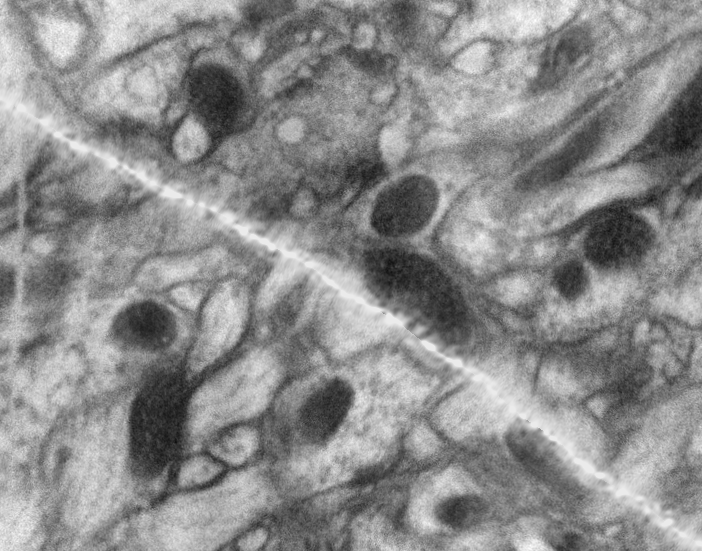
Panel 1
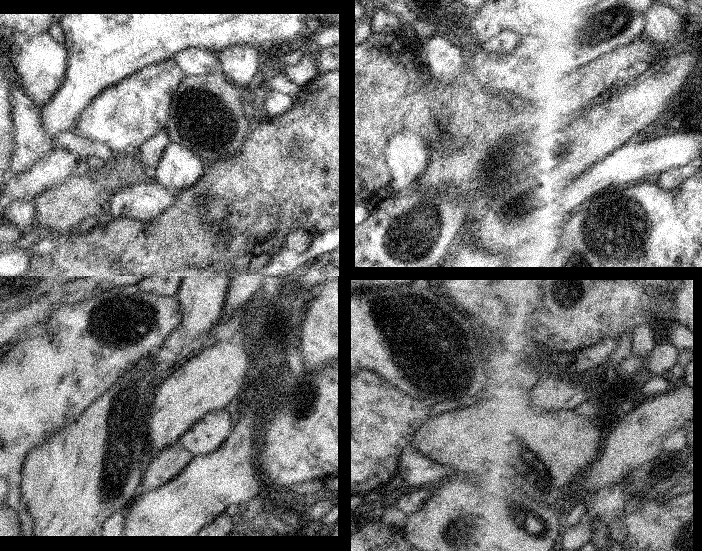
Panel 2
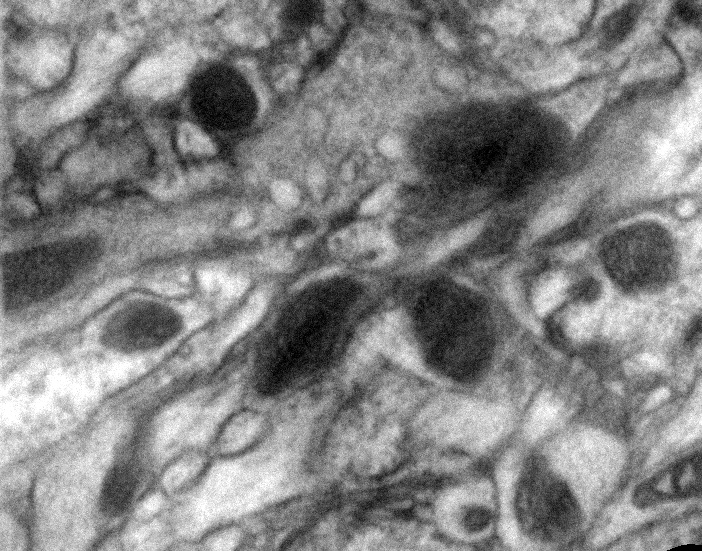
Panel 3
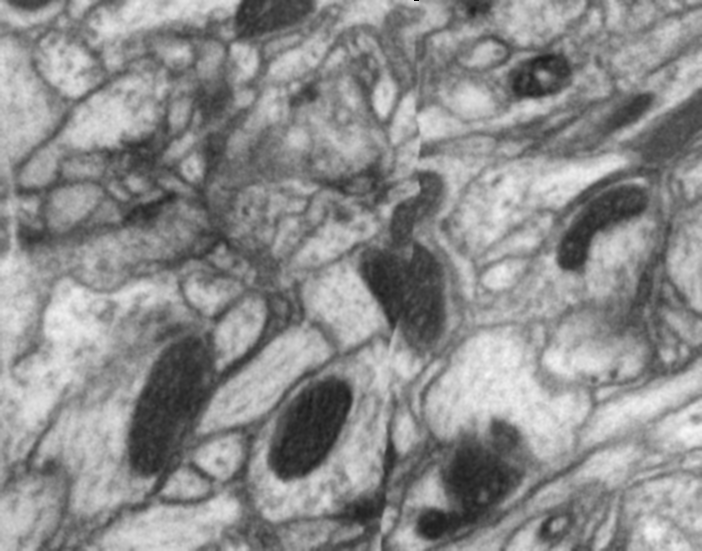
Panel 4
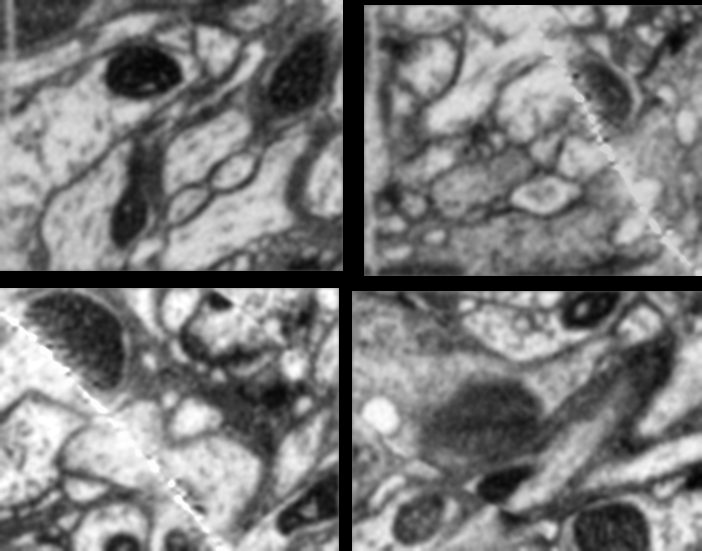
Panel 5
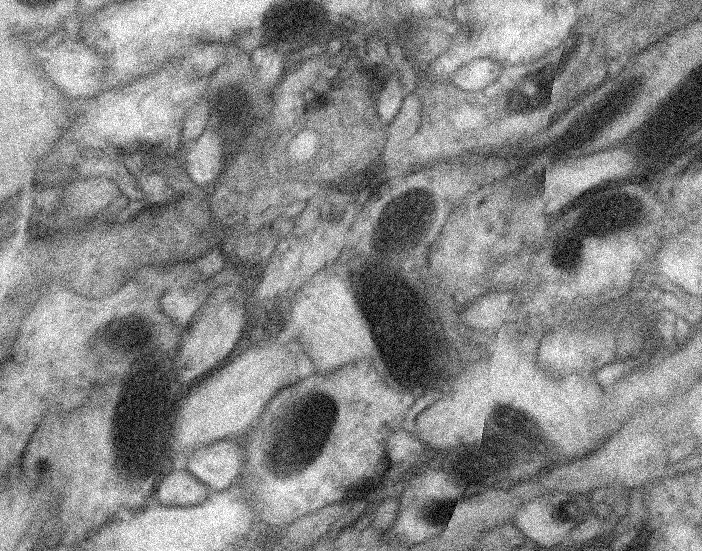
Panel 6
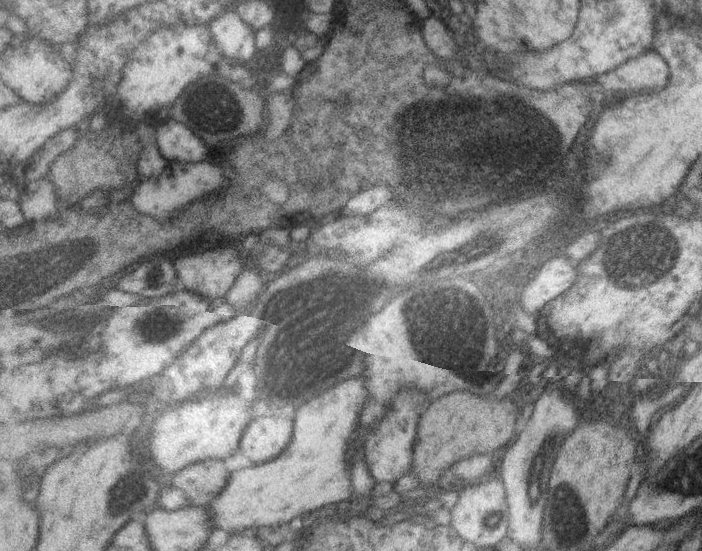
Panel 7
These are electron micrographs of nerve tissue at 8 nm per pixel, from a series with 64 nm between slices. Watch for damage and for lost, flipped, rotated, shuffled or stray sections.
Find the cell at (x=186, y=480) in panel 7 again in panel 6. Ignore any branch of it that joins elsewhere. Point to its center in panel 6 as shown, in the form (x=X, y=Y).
(x=179, y=488)

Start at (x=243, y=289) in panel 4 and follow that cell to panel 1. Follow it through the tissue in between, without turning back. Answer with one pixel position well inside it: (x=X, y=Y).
(x=190, y=297)

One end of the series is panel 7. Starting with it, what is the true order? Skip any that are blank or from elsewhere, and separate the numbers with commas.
7, 3, 5, 2, 1, 6, 4

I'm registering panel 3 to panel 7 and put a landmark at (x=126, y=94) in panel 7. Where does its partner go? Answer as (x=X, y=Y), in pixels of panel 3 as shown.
(x=136, y=85)

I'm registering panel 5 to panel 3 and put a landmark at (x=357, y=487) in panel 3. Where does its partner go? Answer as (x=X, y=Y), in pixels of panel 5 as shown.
(x=2, y=515)

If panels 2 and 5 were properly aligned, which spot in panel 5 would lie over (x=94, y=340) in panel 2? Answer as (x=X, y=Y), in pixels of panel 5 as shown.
(x=112, y=87)

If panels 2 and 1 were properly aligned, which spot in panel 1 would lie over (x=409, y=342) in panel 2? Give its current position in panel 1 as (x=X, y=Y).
(x=414, y=312)

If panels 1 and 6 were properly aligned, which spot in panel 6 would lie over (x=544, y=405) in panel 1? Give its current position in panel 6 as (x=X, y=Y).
(x=549, y=385)

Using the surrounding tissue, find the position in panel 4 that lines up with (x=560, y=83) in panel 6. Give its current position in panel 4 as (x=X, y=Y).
(x=566, y=95)

